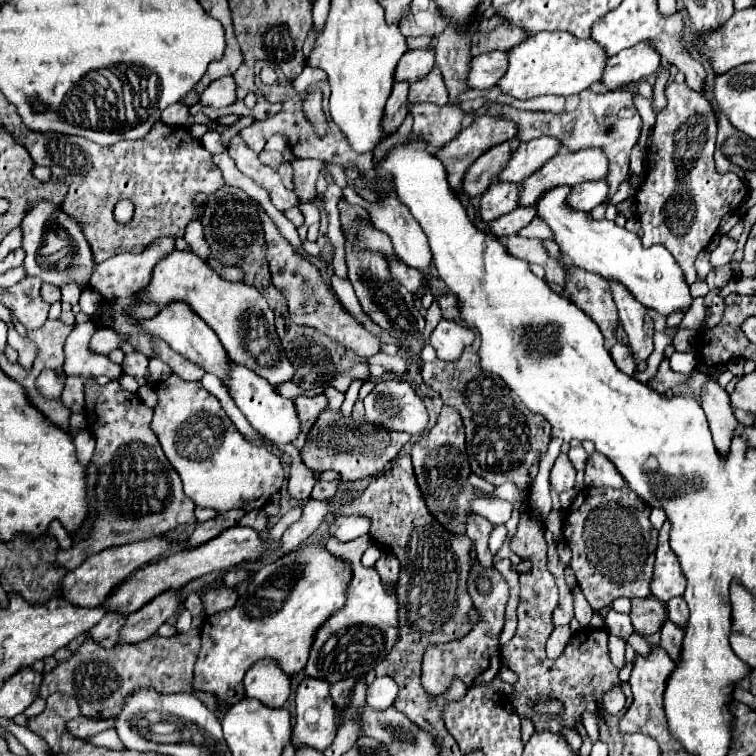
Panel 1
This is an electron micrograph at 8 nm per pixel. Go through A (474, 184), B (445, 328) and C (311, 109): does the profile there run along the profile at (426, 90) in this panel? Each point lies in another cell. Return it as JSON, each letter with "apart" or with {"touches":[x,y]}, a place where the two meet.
{"A":"apart","B":"apart","C":"apart"}

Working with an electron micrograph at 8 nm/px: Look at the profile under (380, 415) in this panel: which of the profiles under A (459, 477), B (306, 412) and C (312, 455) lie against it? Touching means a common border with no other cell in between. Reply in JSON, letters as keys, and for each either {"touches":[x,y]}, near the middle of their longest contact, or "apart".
{"A":{"touches":[422,435]},"B":"apart","C":{"touches":[388,429]}}

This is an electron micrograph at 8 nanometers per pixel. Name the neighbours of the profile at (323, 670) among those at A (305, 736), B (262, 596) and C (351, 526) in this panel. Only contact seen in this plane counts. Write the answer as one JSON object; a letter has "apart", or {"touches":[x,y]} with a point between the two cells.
{"A":{"touches":[319,678]},"B":{"touches":[337,610]},"C":{"touches":[349,540]}}

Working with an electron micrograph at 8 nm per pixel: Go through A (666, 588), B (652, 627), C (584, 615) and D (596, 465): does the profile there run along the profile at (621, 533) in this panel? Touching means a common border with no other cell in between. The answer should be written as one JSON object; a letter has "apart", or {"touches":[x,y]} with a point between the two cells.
{"A":{"touches":[653,564]},"B":{"touches":[640,597]},"C":{"touches":[585,597]},"D":{"touches":[608,486]}}

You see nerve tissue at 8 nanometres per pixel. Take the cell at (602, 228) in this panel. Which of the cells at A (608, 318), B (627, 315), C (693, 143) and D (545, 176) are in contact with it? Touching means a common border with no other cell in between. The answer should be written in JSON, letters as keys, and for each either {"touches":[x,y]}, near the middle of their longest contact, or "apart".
{"A":{"touches":[577,265]},"B":{"touches":[629,292]},"C":{"touches":[671,253]},"D":{"touches":[550,189]}}

